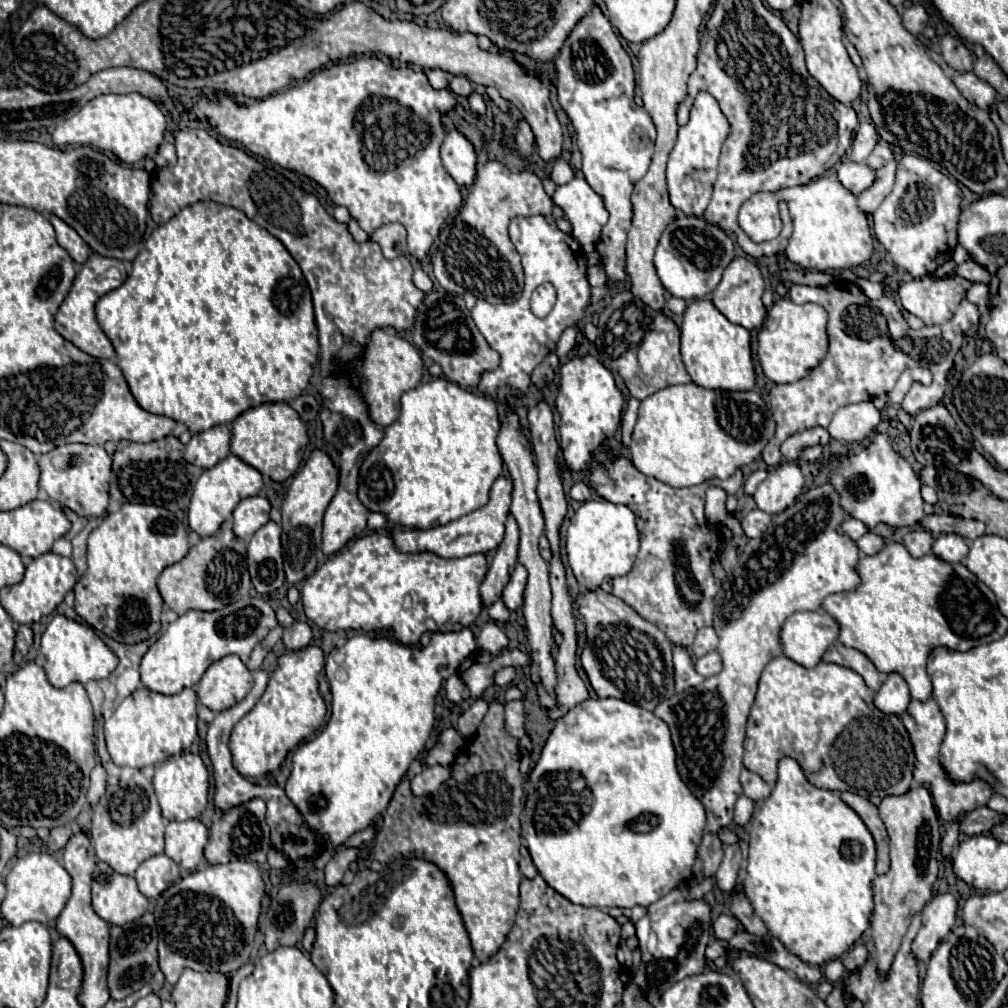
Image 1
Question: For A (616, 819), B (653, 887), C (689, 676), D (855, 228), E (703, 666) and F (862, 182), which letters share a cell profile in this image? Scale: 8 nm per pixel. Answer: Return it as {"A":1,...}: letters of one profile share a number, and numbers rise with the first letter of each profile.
{"A":1,"B":1,"C":2,"D":3,"E":4,"F":5}

